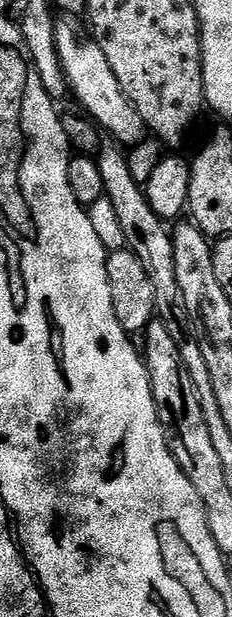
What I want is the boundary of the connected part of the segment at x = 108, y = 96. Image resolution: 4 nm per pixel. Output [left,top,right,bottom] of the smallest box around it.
[56,24,146,146]

